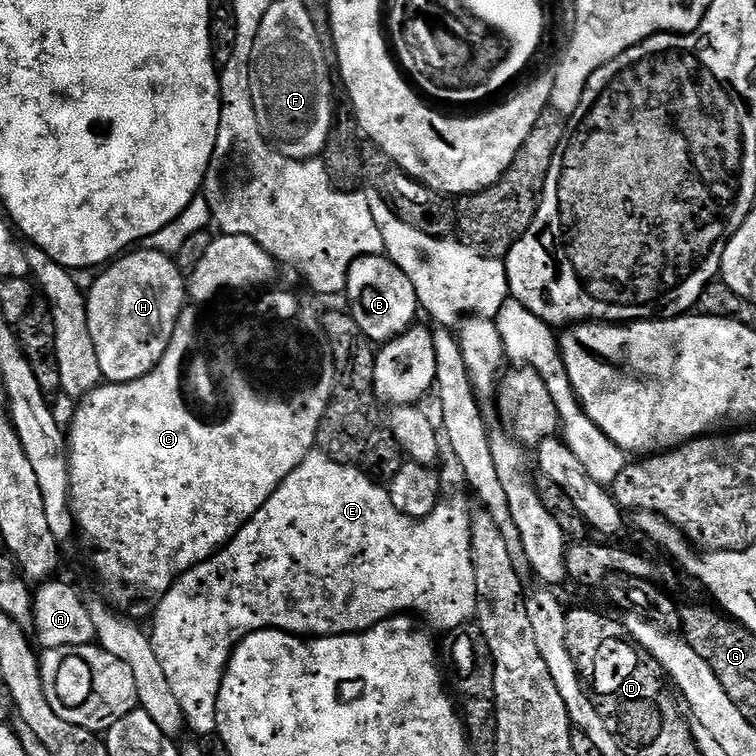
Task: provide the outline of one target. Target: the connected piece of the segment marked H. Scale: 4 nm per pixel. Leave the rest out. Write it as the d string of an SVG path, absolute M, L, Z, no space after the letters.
M132 250L127 254L121 255L119 258L111 261L99 273L100 277L92 284L92 289L87 289L88 297L88 321L90 322L90 338L94 340L94 350L98 352L98 366L100 367L100 375L107 383L110 384L128 384L131 380L142 378L146 374L150 374L158 366L158 362L168 355L168 347L170 346L170 338L176 329L176 323L186 307L186 276L176 265L175 259L167 252L153 252L151 250L143 250L144 252L136 252L140 250Z

